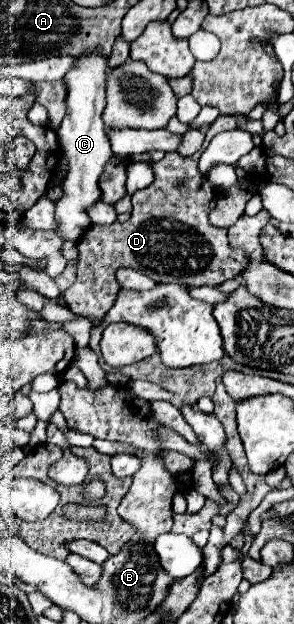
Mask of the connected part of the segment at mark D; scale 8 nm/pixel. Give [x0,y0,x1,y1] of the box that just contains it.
[63,151,247,327]

